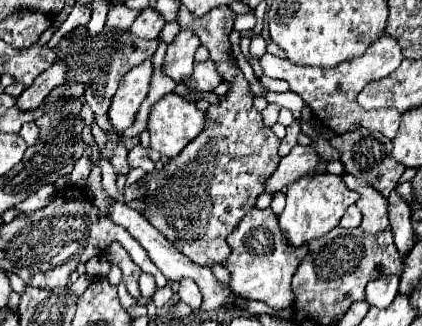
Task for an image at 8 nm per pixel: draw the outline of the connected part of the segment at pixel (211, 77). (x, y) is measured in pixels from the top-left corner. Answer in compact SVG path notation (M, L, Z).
M210 59L196 63L194 65L194 73L192 77L182 81L186 87L190 89L198 89L198 91L212 91L214 87L220 85L220 75L216 73L216 67L212 65Z

